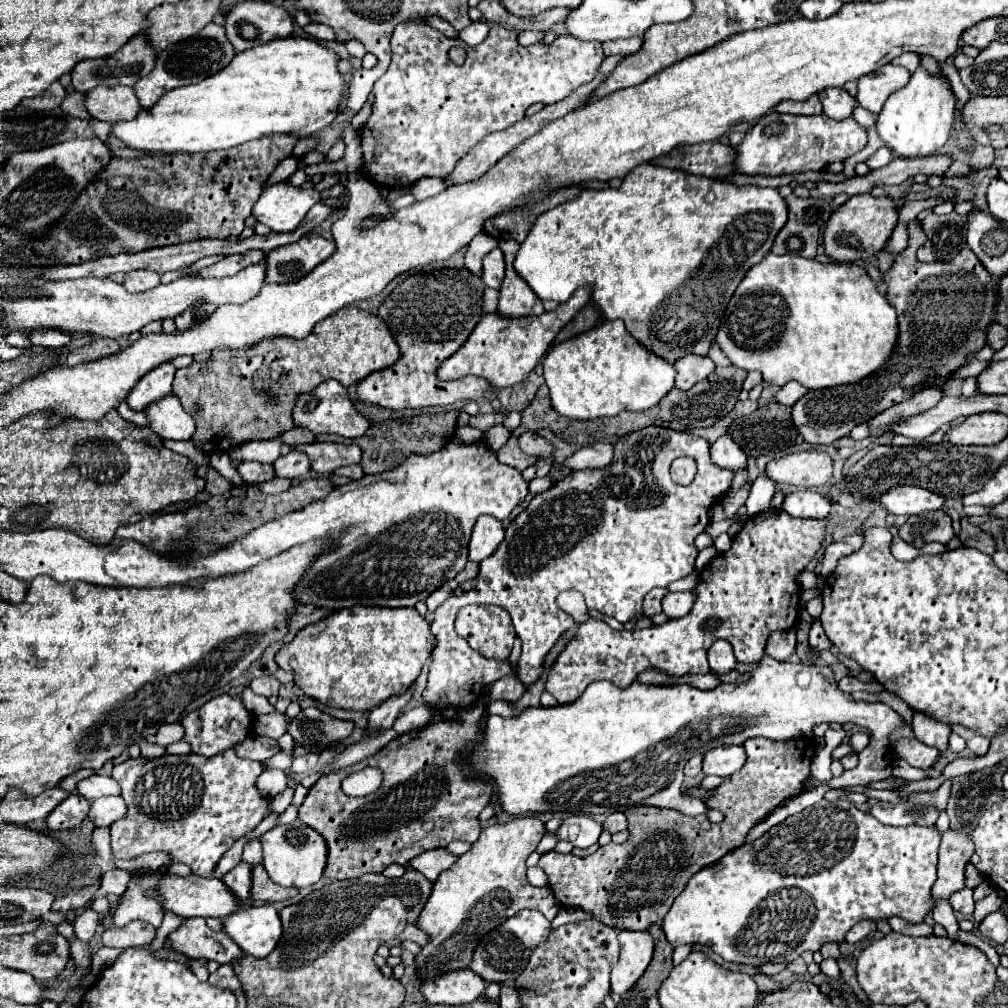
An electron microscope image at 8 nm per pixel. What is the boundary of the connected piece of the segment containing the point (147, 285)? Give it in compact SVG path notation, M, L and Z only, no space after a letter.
M131 271L131 273L125 275L123 285L131 293L141 293L141 291L157 287L159 285L159 275L155 275L151 271Z

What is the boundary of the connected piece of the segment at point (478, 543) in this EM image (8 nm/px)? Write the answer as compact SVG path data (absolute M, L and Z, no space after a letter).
M491 515L479 517L473 527L471 541L469 541L469 561L479 563L485 557L493 555L493 551L499 547L503 537L505 537L505 531L503 531L501 521L497 521Z

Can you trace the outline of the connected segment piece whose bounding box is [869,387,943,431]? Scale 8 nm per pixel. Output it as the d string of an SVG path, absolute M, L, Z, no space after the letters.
M927 387L921 393L913 395L911 399L907 399L903 403L897 403L895 407L889 407L887 411L875 415L875 419L869 421L869 429L875 431L879 427L895 423L895 419L901 421L901 419L905 419L909 415L919 415L919 413L935 407L941 401L941 397L943 397L943 389L941 387Z

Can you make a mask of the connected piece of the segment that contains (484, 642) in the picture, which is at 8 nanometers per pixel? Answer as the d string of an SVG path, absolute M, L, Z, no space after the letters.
M467 605L459 609L455 631L475 651L491 659L507 659L515 641L507 611L497 605Z

